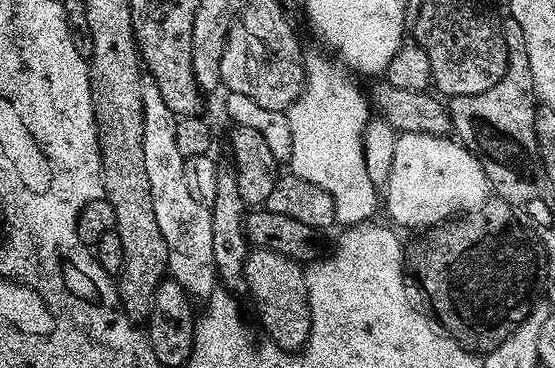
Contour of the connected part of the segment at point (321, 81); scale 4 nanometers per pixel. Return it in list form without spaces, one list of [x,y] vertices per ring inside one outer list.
[[[314,58],[305,63],[306,84],[302,95],[285,111],[292,128],[292,152],[288,163],[289,173],[324,188],[334,198],[334,217],[343,227],[357,226],[360,222],[371,221],[380,210],[380,190],[371,182],[364,158],[362,137],[366,126],[372,121],[372,102],[358,91],[358,86],[338,66],[326,58]]]

